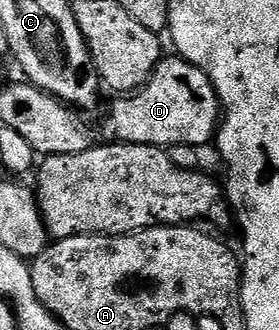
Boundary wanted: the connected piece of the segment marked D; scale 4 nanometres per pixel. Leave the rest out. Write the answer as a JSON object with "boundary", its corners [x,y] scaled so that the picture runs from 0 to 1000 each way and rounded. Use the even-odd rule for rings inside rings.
{"boundary":[[[638,170],[573,176],[563,206],[502,273],[409,303],[369,370],[369,394],[398,415],[387,421],[416,433],[731,448],[753,430],[760,439],[792,367],[785,294],[749,230]]]}

